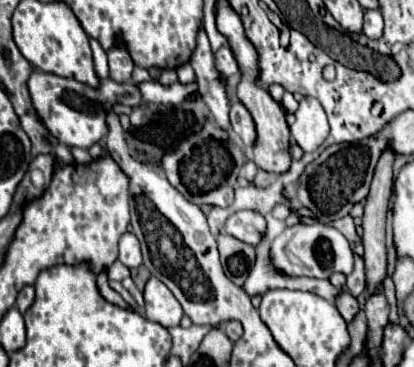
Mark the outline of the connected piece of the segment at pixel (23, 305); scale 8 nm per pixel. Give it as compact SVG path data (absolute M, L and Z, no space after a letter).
M29 285L23 287L23 289L19 291L19 295L17 295L17 309L19 309L21 313L25 313L25 311L31 307L33 299L35 299L35 289L29 287Z

